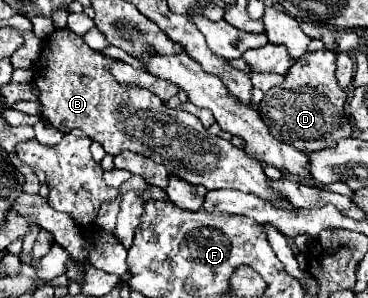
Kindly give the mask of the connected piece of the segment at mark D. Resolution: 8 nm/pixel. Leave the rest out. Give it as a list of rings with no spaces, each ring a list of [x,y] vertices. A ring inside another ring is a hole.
[[[306,52],[302,58],[294,60],[284,82],[264,94],[262,102],[258,104],[258,112],[262,120],[266,120],[266,126],[276,140],[286,140],[302,152],[320,152],[322,148],[334,148],[338,140],[352,136],[350,120],[344,114],[346,92],[338,86],[334,70],[334,52]]]

